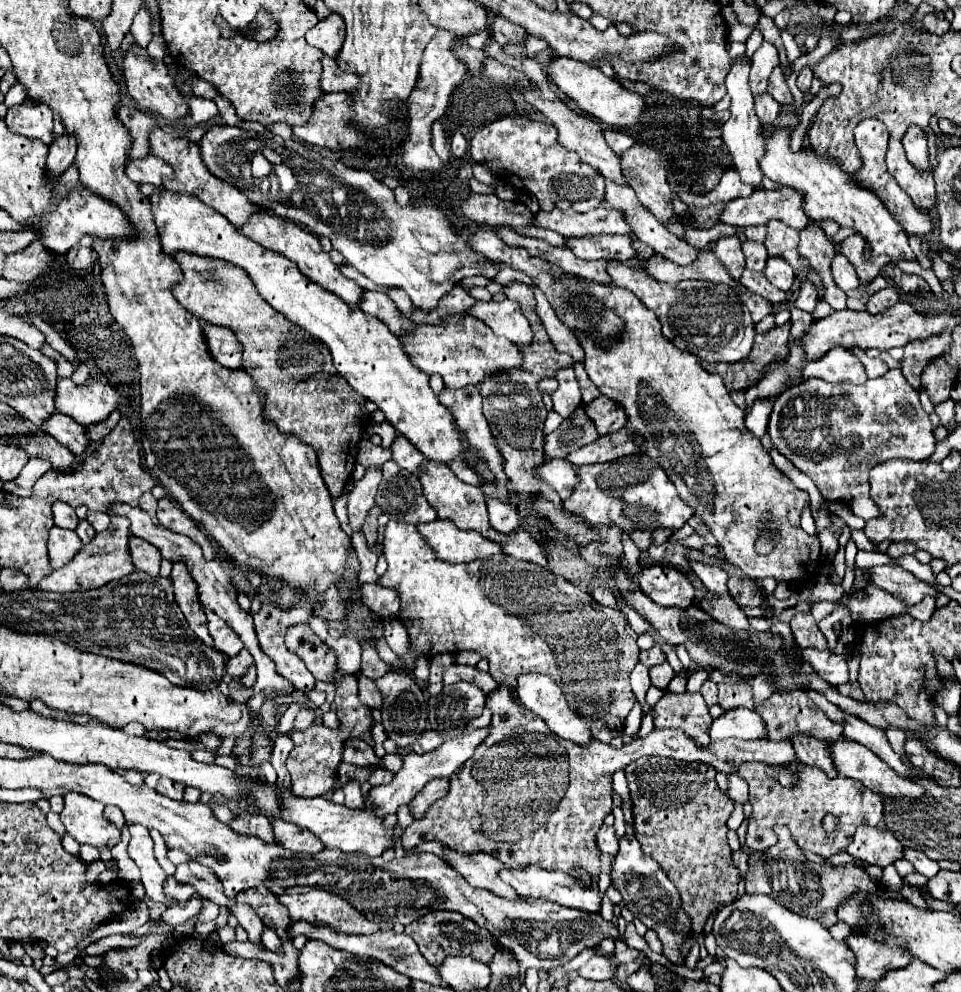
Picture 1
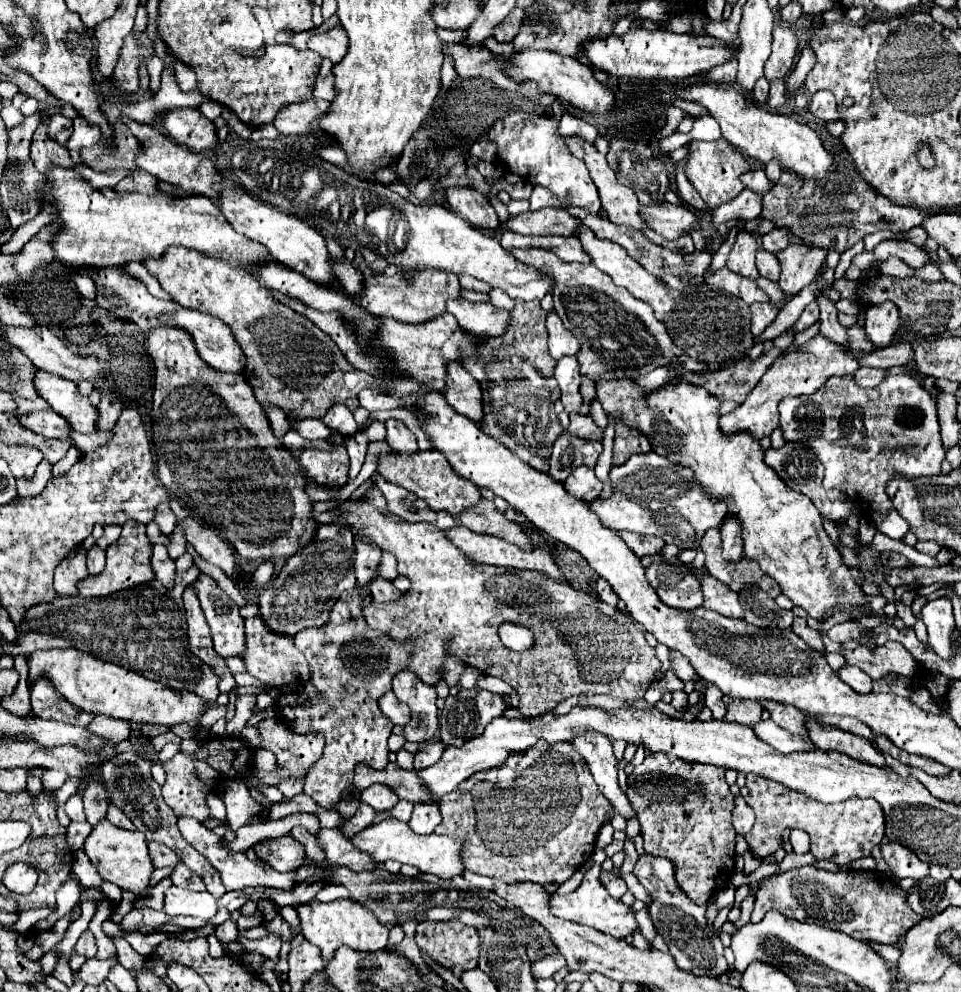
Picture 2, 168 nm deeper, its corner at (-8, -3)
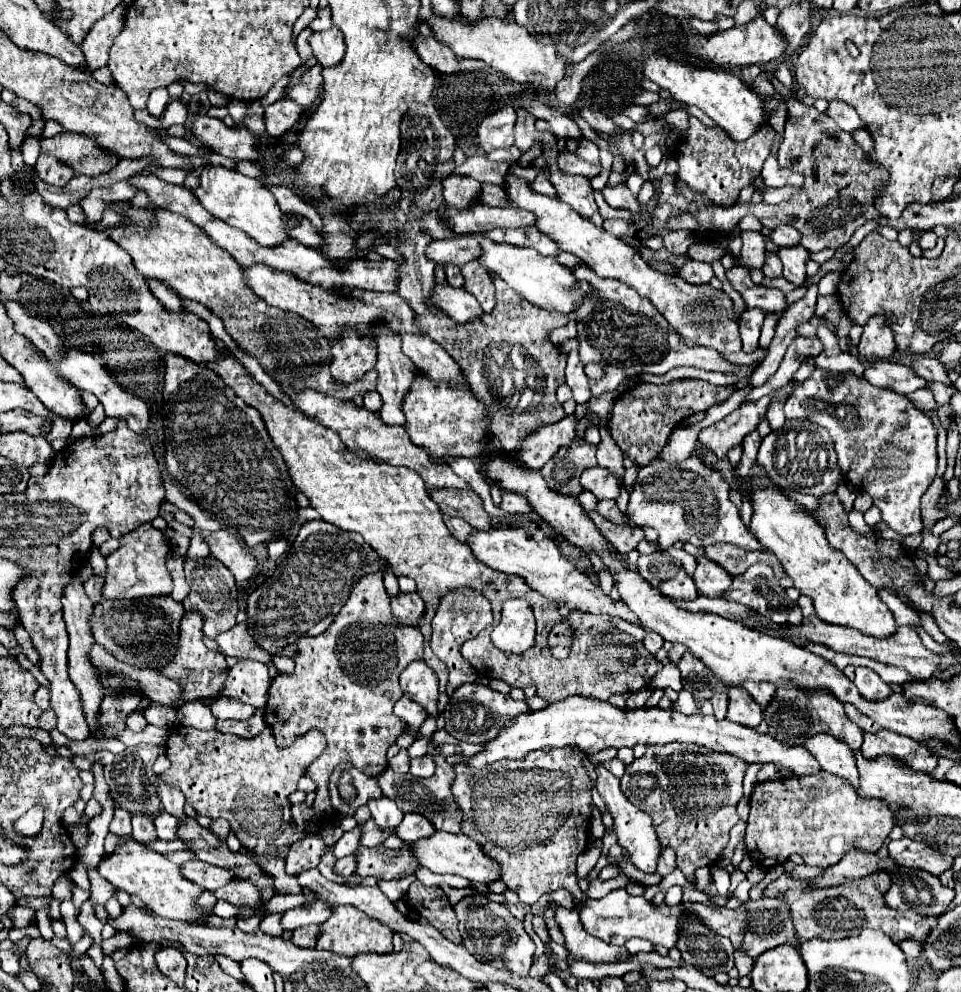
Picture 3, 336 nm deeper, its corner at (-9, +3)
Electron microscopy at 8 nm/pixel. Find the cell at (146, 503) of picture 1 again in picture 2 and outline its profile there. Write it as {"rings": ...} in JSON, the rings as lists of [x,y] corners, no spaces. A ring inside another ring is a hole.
{"rings":[[[161,503],[157,505],[157,511],[155,511],[155,523],[159,525],[161,533],[163,535],[171,535],[175,525],[177,525],[177,519],[175,519],[175,513],[171,511],[169,503]]]}

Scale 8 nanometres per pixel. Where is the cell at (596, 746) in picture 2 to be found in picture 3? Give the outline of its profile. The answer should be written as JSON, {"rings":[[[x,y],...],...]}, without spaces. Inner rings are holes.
{"rings":[[[596,763],[594,769],[596,769],[596,791],[604,799],[608,813],[614,817],[614,831],[618,835],[618,845],[624,847],[630,853],[632,865],[636,865],[644,873],[654,873],[656,861],[658,861],[658,855],[660,855],[660,843],[656,839],[652,819],[642,809],[638,809],[636,805],[632,805],[626,799],[626,795],[620,789],[620,779],[614,777],[602,763]]]}

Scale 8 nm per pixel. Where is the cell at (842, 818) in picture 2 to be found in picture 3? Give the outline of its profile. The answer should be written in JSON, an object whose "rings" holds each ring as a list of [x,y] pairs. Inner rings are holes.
{"rings":[[[826,771],[758,783],[750,795],[750,807],[746,851],[760,867],[784,863],[792,853],[798,853],[806,865],[830,867],[852,849],[876,853],[894,827],[884,799],[858,797],[846,779]]]}

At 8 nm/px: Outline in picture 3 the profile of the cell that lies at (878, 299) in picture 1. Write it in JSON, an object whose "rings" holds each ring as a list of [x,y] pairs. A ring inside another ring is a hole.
{"rings":[[[880,311],[876,315],[872,315],[868,319],[868,323],[864,325],[864,333],[858,345],[860,355],[868,357],[868,359],[878,359],[878,357],[890,357],[896,349],[894,343],[894,335],[892,329],[886,323],[886,313]]]}

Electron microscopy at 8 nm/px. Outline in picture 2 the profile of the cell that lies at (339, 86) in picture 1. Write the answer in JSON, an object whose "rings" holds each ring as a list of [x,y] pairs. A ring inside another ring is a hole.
{"rings":[[[323,59],[323,63],[319,65],[319,73],[317,73],[317,79],[315,79],[315,85],[313,85],[313,97],[317,99],[325,99],[325,101],[333,101],[335,97],[335,89],[333,89],[333,75],[331,75],[331,67],[333,63]]]}

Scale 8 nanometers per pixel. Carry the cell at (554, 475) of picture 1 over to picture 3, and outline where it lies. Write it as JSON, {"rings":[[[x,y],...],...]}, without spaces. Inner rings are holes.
{"rings":[[[590,467],[582,473],[580,483],[584,489],[592,491],[598,499],[616,499],[620,493],[618,479],[604,467]]]}

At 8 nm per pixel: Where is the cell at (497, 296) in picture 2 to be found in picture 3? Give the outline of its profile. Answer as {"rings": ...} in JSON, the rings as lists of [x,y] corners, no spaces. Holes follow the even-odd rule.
{"rings":[[[472,261],[462,267],[462,275],[466,279],[464,289],[470,291],[480,301],[480,305],[484,307],[486,313],[492,311],[492,307],[496,305],[496,297],[494,297],[494,279],[490,277],[490,273],[484,271],[484,267],[480,267],[480,263]]]}

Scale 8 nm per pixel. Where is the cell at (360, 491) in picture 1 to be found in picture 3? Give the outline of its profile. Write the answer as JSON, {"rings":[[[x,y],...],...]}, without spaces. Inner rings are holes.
{"rings":[[[368,573],[364,575],[356,587],[352,589],[346,605],[334,617],[332,625],[316,637],[300,637],[292,645],[286,645],[278,651],[278,655],[288,655],[296,661],[296,671],[292,675],[278,675],[270,685],[270,697],[266,703],[266,723],[270,725],[278,745],[290,745],[298,735],[308,731],[310,727],[318,727],[326,739],[326,751],[308,767],[306,777],[310,777],[318,789],[312,809],[320,813],[320,817],[330,817],[334,811],[330,805],[328,793],[328,779],[338,763],[346,761],[352,763],[366,775],[376,777],[386,767],[386,749],[396,741],[398,735],[404,731],[404,721],[392,713],[396,699],[402,697],[398,675],[406,669],[412,661],[422,659],[422,643],[424,637],[416,627],[402,625],[394,619],[388,603],[388,593],[382,583],[382,573]]]}

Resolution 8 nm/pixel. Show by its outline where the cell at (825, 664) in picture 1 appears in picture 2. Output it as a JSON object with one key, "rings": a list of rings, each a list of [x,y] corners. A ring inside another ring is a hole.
{"rings":[[[845,665],[841,671],[839,671],[839,677],[849,685],[853,687],[857,693],[871,693],[873,691],[873,679],[863,673],[859,667],[851,667],[851,665]]]}

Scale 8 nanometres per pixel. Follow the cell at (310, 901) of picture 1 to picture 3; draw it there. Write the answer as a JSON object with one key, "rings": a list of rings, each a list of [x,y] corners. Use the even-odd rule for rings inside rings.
{"rings":[[[342,905],[334,907],[332,915],[318,925],[320,935],[318,935],[318,945],[320,949],[338,953],[338,955],[358,955],[358,953],[390,953],[392,951],[392,931],[382,925],[378,919],[368,917],[366,913],[358,911],[356,907]]]}

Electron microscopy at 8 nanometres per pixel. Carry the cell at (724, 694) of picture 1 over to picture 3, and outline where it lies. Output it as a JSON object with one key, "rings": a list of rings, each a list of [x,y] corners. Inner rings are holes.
{"rings":[[[728,687],[728,713],[726,719],[746,725],[746,727],[758,727],[758,723],[764,719],[760,705],[748,695],[744,687]]]}

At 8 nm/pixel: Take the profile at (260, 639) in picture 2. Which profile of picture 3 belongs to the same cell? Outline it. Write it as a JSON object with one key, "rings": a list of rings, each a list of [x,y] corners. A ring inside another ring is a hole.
{"rings":[[[240,623],[232,627],[232,631],[226,631],[216,637],[216,643],[220,645],[220,651],[224,655],[236,657],[236,659],[252,659],[260,663],[272,663],[272,653],[258,647],[250,635],[250,627],[246,623]]]}

